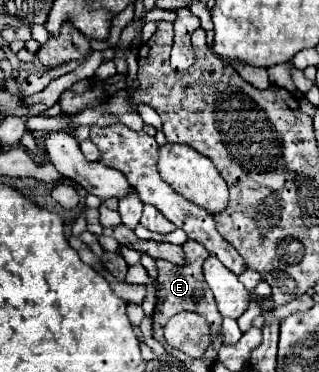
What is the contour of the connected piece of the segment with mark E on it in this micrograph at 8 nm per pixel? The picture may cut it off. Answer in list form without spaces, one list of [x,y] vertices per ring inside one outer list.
[[[191,239],[183,243],[183,251],[185,251],[185,265],[175,265],[165,259],[155,259],[155,265],[157,265],[157,279],[155,281],[159,283],[159,289],[157,289],[157,303],[155,303],[155,311],[153,311],[153,337],[157,341],[163,339],[165,321],[179,311],[195,311],[195,313],[203,315],[209,321],[213,337],[221,329],[223,317],[215,305],[213,293],[203,277],[203,261],[209,257],[209,253],[201,243],[191,241]]]

